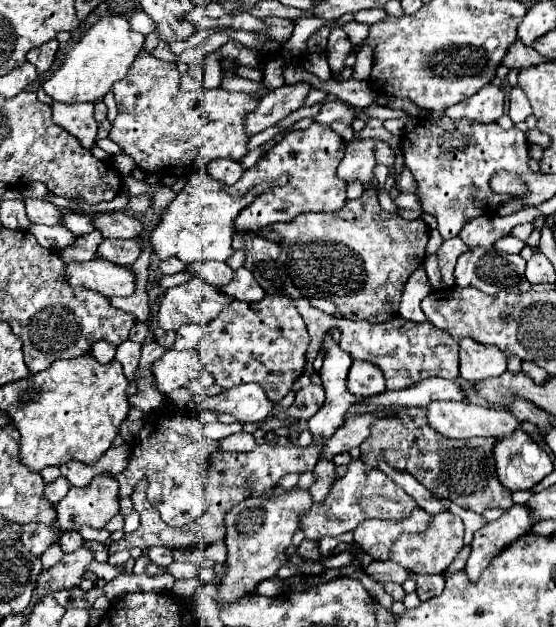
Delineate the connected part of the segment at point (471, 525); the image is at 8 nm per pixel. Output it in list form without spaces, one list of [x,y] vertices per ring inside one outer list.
[[[438,498],[439,501],[443,502],[443,505],[448,508],[448,510],[454,514],[459,514],[461,516],[461,520],[465,522],[465,530],[464,530],[464,543],[469,544],[473,539],[473,532],[477,532],[479,528],[483,528],[487,522],[479,516],[479,514],[475,514],[475,512],[471,512],[471,510],[466,510],[461,506],[451,502],[449,499]]]

